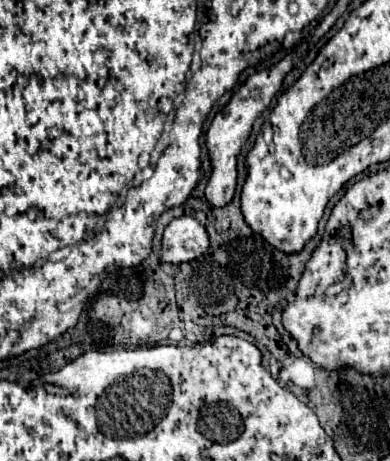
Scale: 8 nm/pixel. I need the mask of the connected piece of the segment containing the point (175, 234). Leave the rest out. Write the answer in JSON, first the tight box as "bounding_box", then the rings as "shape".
{"bounding_box":[160,217,208,263],"shape":[[[178,217],[168,223],[162,237],[160,261],[184,263],[200,257],[208,249],[208,233],[194,217]]]}

